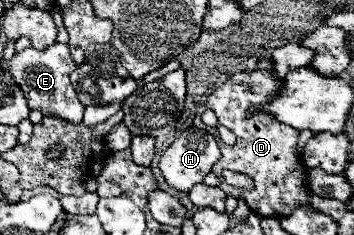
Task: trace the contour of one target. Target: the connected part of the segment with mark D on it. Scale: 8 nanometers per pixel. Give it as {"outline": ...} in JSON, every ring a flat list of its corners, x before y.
{"outline":[[257,70,257,72,241,72,231,76,221,88,217,88,207,102,199,108,193,124,197,128,203,128,201,114,209,108,215,112,217,122,231,132,235,132,237,142,233,146,225,146,219,140,219,150,221,158,213,166,213,174,223,178,223,170,247,174,253,180,253,190,241,190,235,186,229,186,221,182,221,188,235,198,241,198,247,202,247,206,257,214,257,216,273,216,273,218,283,218,289,216,299,204,309,206,309,190,307,190,307,176,305,176,305,166,301,158,295,152,299,132,295,132,291,126,279,124,271,120,269,116,263,116,261,112,253,112,249,116,249,104,259,108,259,104,265,104,265,100,271,100,271,96,279,90,281,80,273,72]]}

